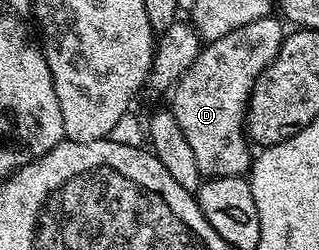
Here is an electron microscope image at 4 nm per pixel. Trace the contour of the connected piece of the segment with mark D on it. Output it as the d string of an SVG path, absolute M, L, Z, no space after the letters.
M268 17L241 25L241 29L206 44L173 88L177 125L181 125L181 133L185 133L185 141L189 141L204 177L243 177L251 170L253 151L245 130L247 102L261 73L283 44L284 24L276 19Z

